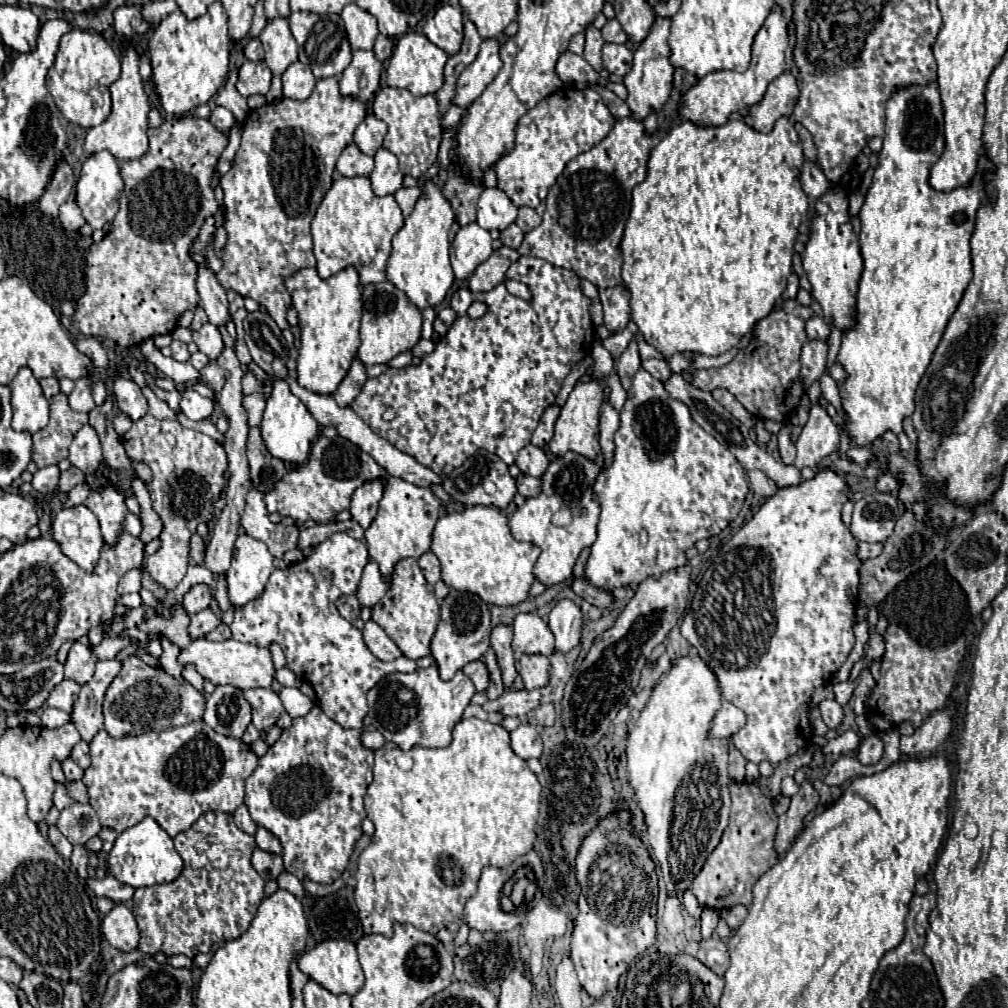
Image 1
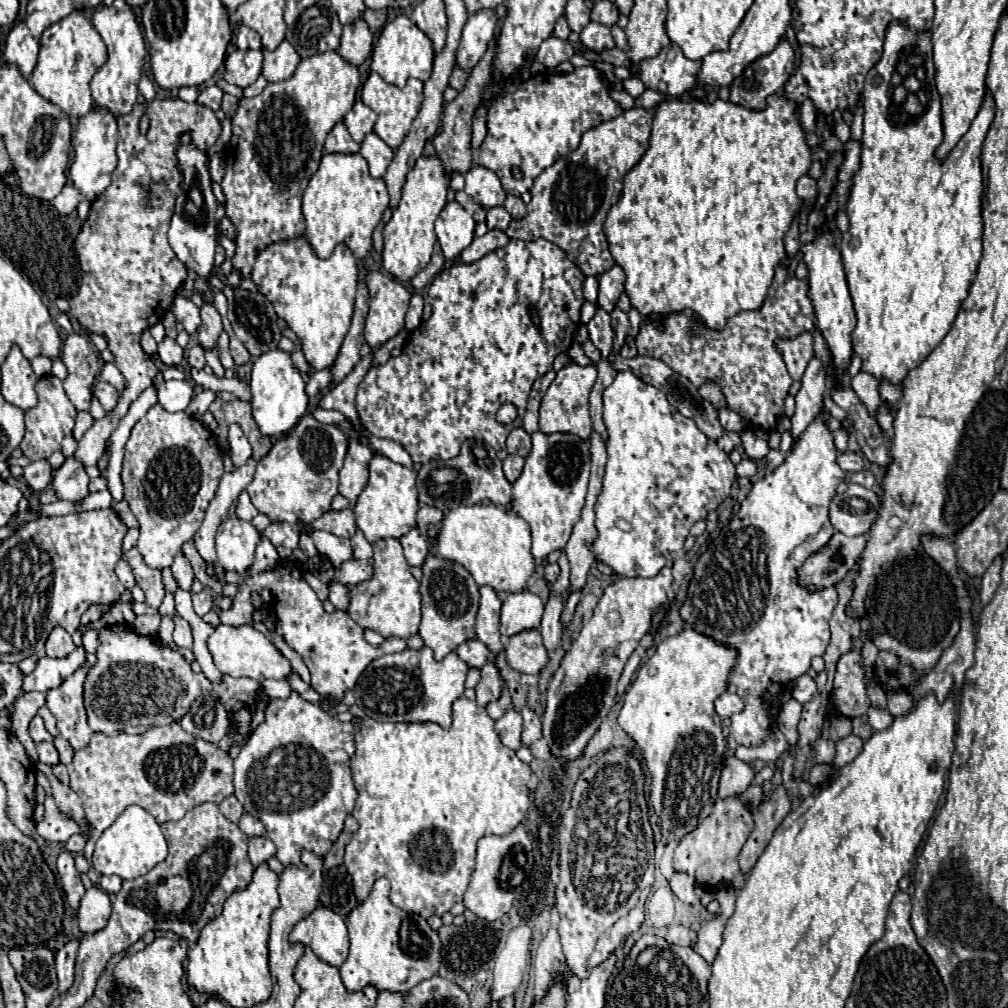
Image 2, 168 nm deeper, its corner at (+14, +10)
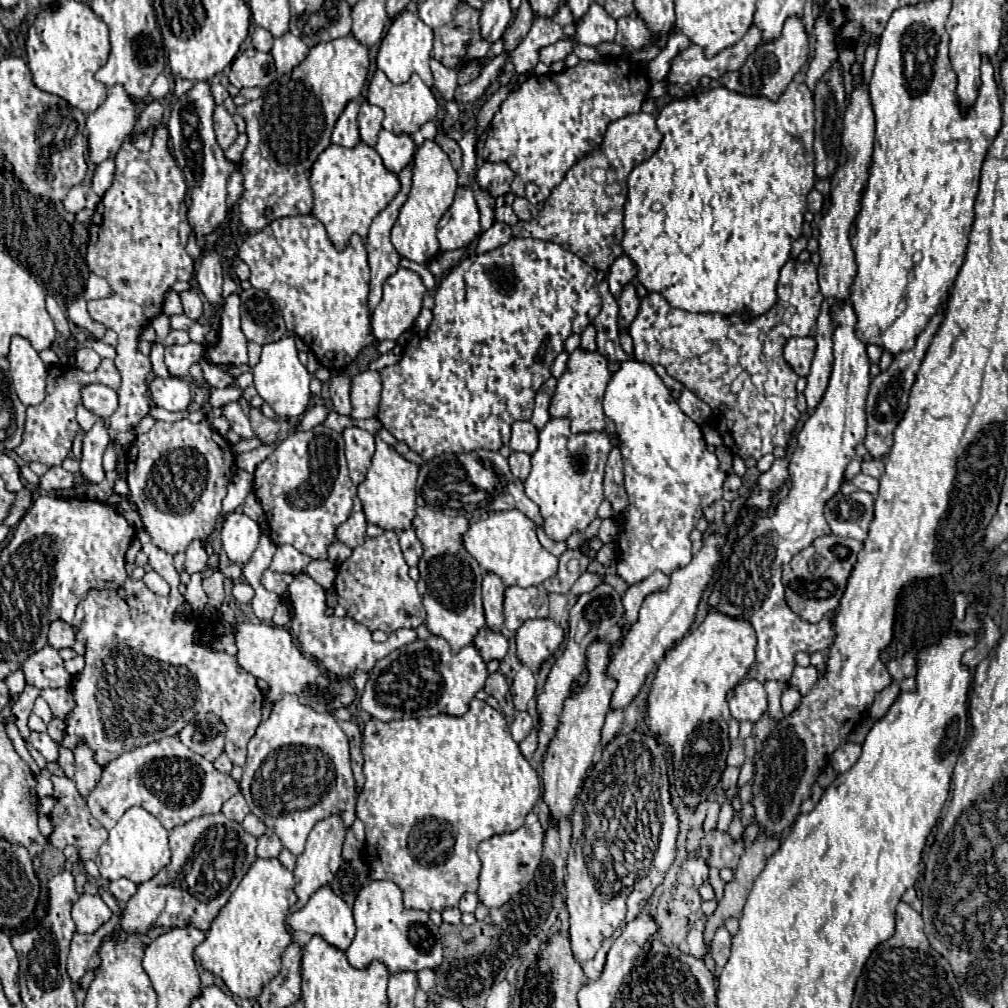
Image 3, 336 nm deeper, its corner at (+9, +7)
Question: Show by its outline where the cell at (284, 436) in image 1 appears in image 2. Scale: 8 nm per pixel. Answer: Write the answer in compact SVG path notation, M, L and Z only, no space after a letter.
M274 349L258 359L254 359L252 375L250 375L250 393L252 393L252 415L258 423L258 429L266 437L282 437L286 435L306 413L308 409L308 395L304 391L304 381L296 367L290 361L290 355L286 351Z

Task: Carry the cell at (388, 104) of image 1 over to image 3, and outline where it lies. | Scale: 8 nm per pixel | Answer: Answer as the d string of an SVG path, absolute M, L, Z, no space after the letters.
M377 70L369 82L367 90L367 102L381 106L385 112L383 118L383 128L389 132L405 132L405 134L415 134L425 122L433 120L437 114L437 100L431 92L429 86L423 84L423 80L413 74L405 84L393 84L381 70Z

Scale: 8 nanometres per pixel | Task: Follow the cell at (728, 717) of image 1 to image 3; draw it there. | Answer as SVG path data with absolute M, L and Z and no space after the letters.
M753 676L743 678L735 690L733 698L729 700L731 716L735 720L747 720L747 722L757 722L761 714L767 710L767 692L759 680Z

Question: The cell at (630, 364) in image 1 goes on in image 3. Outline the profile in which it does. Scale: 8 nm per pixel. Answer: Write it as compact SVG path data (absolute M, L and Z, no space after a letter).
M627 284L619 294L619 328L627 330L639 310L639 296L633 284Z

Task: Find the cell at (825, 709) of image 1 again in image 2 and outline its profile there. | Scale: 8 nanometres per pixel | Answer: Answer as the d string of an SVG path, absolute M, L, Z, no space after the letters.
M810 675L798 677L796 683L798 683L798 685L794 687L792 697L794 697L796 701L800 701L800 703L808 703L808 701L818 693L818 687L816 687L816 683L814 683L814 679L812 679Z

